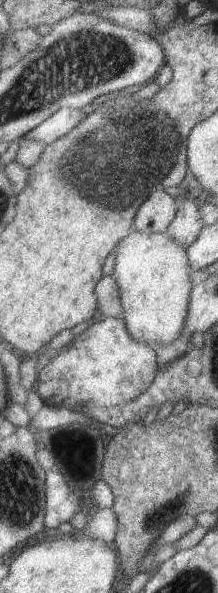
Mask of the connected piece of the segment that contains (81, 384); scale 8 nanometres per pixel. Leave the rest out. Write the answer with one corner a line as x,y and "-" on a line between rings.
123,316
106,317
77,334
68,346
59,345
57,356
38,374
37,393
43,404
57,408
113,408
145,394
157,373
156,349
133,338

